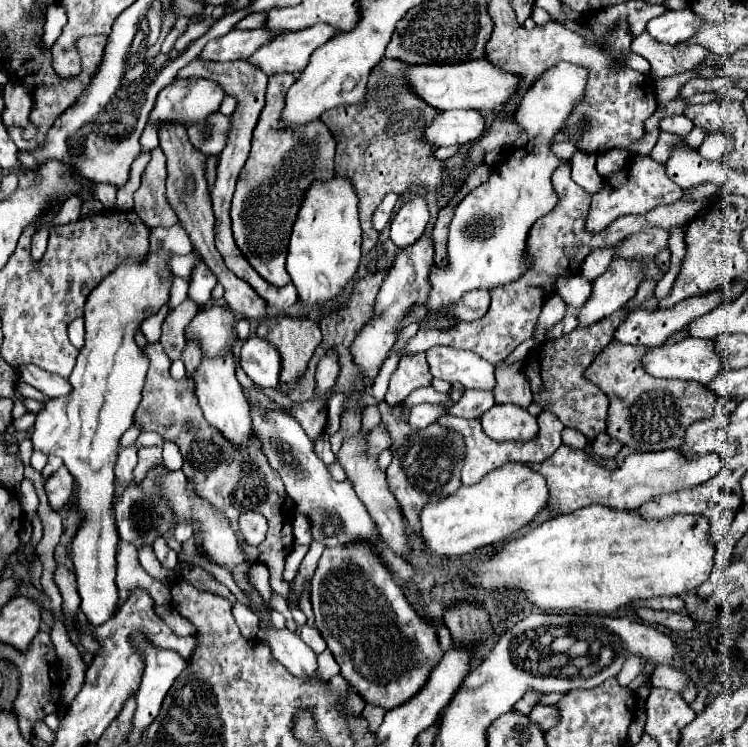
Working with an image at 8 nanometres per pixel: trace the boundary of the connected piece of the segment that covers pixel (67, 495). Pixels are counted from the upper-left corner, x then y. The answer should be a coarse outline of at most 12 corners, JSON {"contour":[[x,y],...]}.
{"contour":[[60,467],[44,483],[48,503],[60,511],[74,497],[74,477]]}

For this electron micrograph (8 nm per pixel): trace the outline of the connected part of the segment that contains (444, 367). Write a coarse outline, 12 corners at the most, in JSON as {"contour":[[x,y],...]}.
{"contour":[[426,351],[432,377],[494,389],[494,365],[472,351]]}

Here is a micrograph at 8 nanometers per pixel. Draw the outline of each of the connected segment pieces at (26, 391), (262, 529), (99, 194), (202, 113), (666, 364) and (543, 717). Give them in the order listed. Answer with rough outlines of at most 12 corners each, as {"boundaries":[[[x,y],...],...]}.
{"boundaries":[[[16,383],[16,391],[22,397],[32,397],[38,401],[46,401],[40,391],[24,383]],[[246,511],[240,517],[248,545],[260,545],[268,529],[260,513]],[[94,185],[94,199],[106,209],[116,205],[116,187]],[[174,79],[148,123],[194,125],[218,111],[222,87]],[[686,337],[642,357],[660,379],[708,385],[720,357],[710,339]],[[536,705],[528,719],[542,731],[558,723],[552,705]]]}

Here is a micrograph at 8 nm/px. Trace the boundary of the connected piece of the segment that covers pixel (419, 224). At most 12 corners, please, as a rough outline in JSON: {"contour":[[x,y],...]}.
{"contour":[[412,195],[390,223],[396,247],[412,245],[430,215],[424,195]]}

